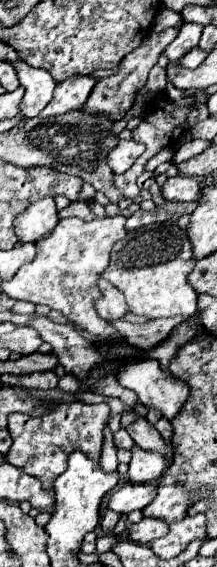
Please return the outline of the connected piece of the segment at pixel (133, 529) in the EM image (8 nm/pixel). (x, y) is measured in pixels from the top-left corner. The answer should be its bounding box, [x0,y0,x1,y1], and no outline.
[128,519,168,545]

